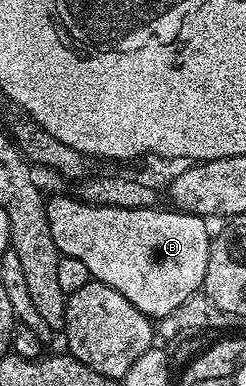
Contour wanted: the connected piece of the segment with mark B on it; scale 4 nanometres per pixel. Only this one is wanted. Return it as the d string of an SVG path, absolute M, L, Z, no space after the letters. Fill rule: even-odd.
M74 196L51 198L47 202L49 229L60 255L81 260L81 264L89 268L94 281L121 292L121 296L125 296L125 300L129 300L133 308L152 320L169 316L169 312L173 312L177 304L185 304L189 296L202 291L213 237L212 231L207 231L208 219L197 214L184 214L182 210L174 208L163 209L94 206L80 202Z

